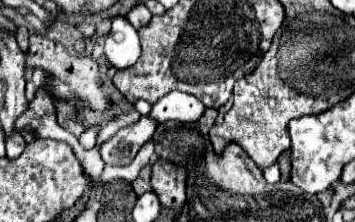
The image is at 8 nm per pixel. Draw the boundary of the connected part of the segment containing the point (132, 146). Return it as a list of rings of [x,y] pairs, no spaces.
[[[142,117],[138,123],[120,129],[100,145],[102,161],[106,165],[128,165],[136,157],[138,149],[148,139],[152,139],[154,129],[156,129],[156,123],[150,121],[150,117]]]

